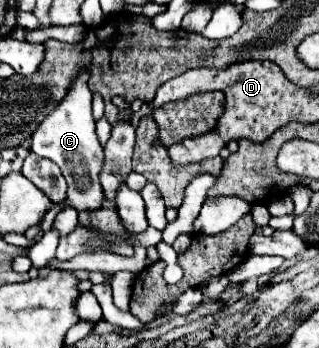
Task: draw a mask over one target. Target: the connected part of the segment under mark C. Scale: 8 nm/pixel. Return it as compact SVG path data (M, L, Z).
M81 69L77 77L73 77L73 85L69 85L69 93L63 97L61 105L41 121L37 131L31 135L31 149L39 157L47 157L55 161L67 179L69 191L67 199L61 205L83 209L99 209L103 203L103 189L99 183L99 171L103 167L103 147L95 135L95 119L91 115L91 89L87 85L89 69Z

